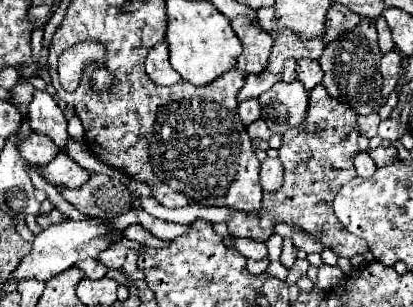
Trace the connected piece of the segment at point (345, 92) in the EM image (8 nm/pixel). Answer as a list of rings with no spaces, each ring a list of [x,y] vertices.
[[[363,18],[361,26],[341,34],[337,42],[329,42],[325,46],[319,58],[321,70],[325,72],[321,84],[325,86],[325,90],[329,90],[331,98],[345,102],[357,114],[365,116],[371,112],[379,112],[379,108],[383,106],[379,60],[381,60],[381,50],[377,46],[377,28],[373,26],[373,20]]]

